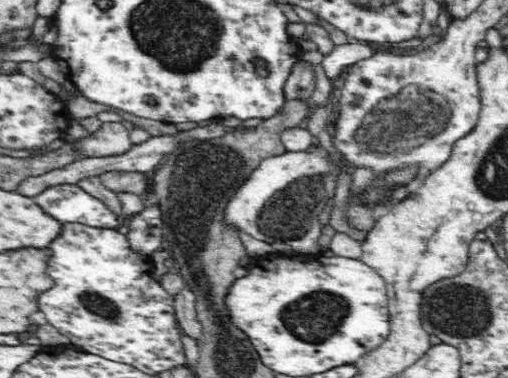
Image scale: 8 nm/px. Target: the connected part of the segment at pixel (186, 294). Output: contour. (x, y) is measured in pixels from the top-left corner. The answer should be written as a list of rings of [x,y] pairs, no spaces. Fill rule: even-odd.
[[[187,285],[174,298],[175,319],[180,329],[199,343],[203,332],[197,319],[196,304],[195,293]]]

